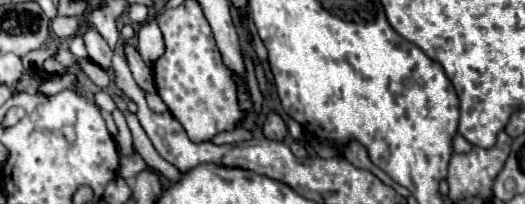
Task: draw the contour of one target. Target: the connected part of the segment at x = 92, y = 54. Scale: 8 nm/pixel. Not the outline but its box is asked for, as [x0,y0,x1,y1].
[83,27,111,69]

